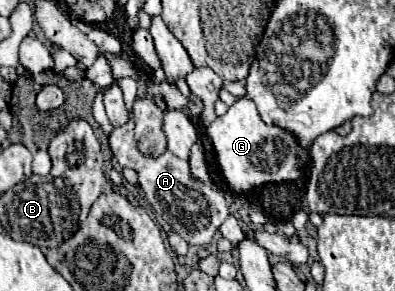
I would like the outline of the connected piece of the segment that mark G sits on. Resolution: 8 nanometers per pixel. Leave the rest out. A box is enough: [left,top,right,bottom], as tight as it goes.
[207,98,309,192]

